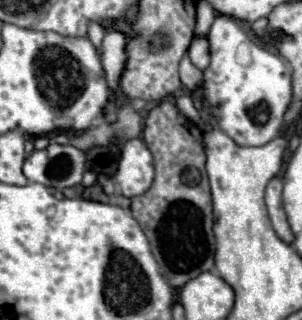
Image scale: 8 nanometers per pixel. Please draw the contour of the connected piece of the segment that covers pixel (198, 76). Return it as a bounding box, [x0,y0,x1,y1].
[180,56,202,92]

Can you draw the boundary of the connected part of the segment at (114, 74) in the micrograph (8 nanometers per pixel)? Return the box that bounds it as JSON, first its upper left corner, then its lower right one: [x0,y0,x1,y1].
[100,30,128,92]

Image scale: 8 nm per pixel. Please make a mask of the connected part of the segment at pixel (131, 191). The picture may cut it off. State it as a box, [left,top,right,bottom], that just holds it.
[114,138,154,198]

